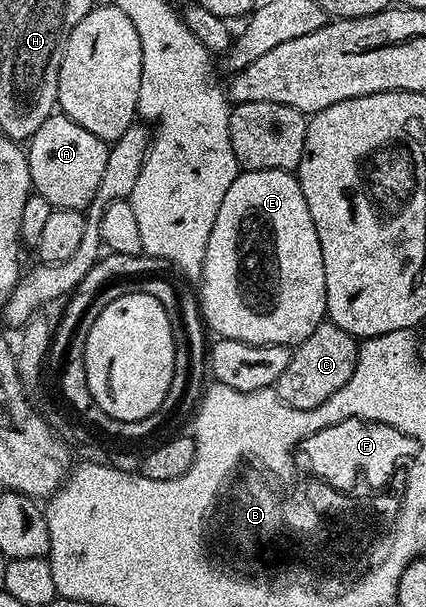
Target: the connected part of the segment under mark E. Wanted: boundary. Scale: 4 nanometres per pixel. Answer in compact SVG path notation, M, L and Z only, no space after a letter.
M245 170L238 173L237 179L227 188L227 196L223 196L223 204L219 204L219 216L215 216L215 228L211 228L211 236L207 240L207 256L203 260L203 272L200 276L199 301L200 314L204 325L217 333L218 339L230 338L256 346L298 346L321 322L326 321L325 305L327 304L327 276L323 276L323 248L319 248L319 236L315 232L315 220L311 220L311 212L307 208L307 200L303 200L301 185L288 170Z

